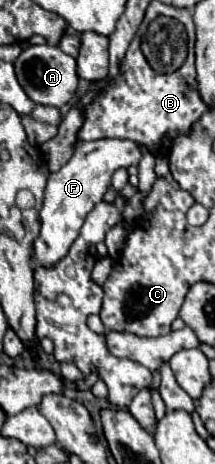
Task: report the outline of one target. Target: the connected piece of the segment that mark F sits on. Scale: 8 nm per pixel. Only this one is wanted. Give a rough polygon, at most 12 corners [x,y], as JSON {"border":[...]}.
{"border":[[120,138],[80,142],[48,178],[34,240],[56,266],[110,186],[142,150]]}

